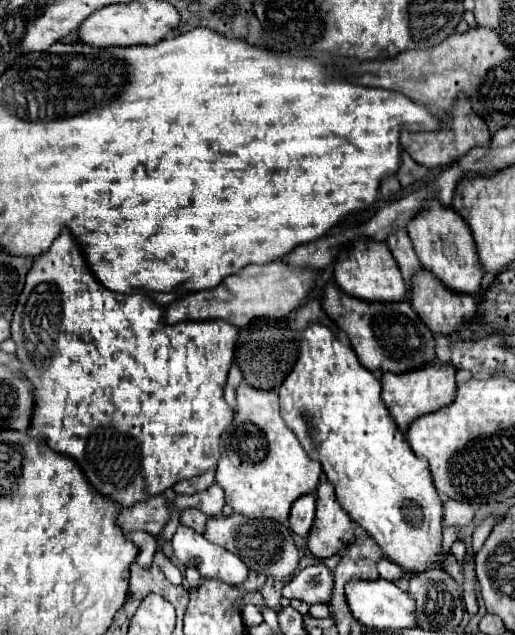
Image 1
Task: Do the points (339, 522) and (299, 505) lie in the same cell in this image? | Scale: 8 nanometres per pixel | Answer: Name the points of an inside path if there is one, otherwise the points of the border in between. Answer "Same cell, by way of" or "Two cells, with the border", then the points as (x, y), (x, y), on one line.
Two cells, with the border (305, 539), (305, 537), (310, 533), (310, 528), (312, 528), (312, 524), (315, 520), (315, 493)

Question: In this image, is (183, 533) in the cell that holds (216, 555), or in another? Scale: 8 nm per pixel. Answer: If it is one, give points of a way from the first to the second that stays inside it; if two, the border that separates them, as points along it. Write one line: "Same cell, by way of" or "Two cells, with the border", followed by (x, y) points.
Same cell, by way of (198, 547)

